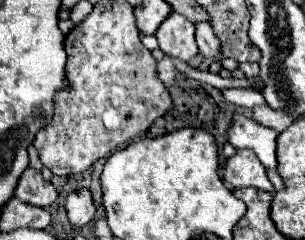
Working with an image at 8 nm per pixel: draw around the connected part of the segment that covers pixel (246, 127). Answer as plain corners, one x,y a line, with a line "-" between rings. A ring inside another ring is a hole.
235,116
233,124
229,128
229,144
235,150
253,150
259,158
259,162
267,168
267,170
275,170
277,168
277,158
275,158
275,140
277,140
277,132
271,128
265,128
261,124
257,124
251,118
245,116

